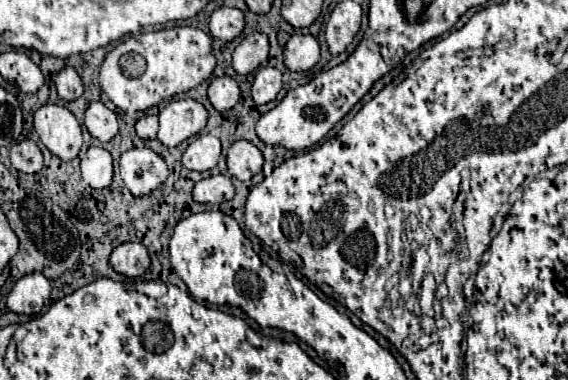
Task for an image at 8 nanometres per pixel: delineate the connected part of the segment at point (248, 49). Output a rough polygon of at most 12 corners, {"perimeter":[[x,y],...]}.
{"perimeter":[[251,33],[235,47],[233,69],[247,75],[267,63],[267,35]]}

